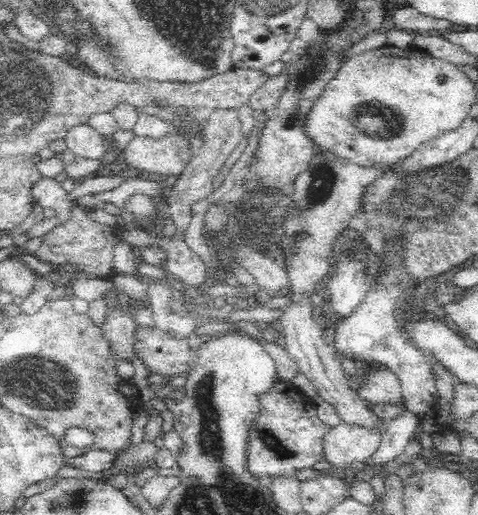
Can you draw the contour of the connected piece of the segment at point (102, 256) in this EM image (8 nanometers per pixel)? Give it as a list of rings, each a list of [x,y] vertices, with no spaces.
[[[78,207],[72,208],[71,212],[70,218],[64,224],[56,226],[41,238],[39,249],[34,253],[35,257],[53,267],[58,264],[74,264],[93,273],[98,279],[109,278],[113,269],[114,245],[118,243],[115,229],[88,220],[84,211]]]

